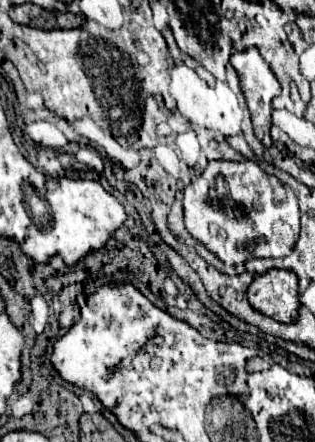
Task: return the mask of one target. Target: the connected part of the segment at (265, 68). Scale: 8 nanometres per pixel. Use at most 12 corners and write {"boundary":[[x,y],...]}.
{"boundary":[[252,47],[232,53],[254,135],[270,147],[280,83]]}

